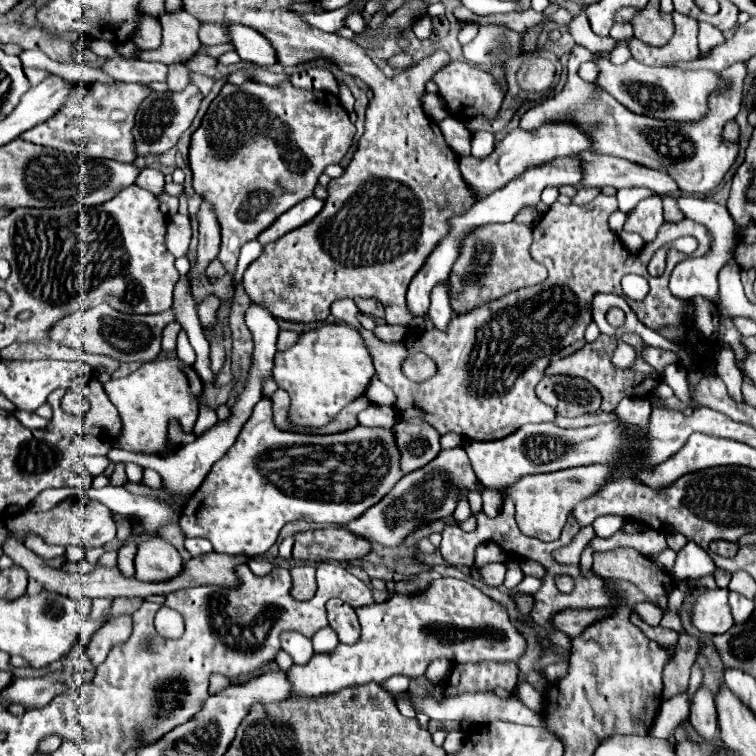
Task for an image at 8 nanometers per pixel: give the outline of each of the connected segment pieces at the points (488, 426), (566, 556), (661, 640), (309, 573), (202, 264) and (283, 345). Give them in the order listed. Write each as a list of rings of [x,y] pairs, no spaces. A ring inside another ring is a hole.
[[[598,194],[590,204],[586,206],[576,206],[576,204],[560,204],[554,202],[550,206],[550,210],[540,218],[540,222],[532,228],[534,232],[534,240],[530,246],[530,256],[544,264],[548,268],[548,278],[540,284],[528,286],[528,288],[520,288],[516,292],[508,292],[508,296],[500,296],[496,300],[484,302],[480,308],[474,308],[474,312],[468,312],[466,316],[454,316],[452,324],[448,324],[448,332],[436,332],[432,330],[424,330],[424,332],[410,332],[408,336],[404,336],[400,342],[384,342],[380,338],[376,338],[372,332],[368,332],[366,328],[362,328],[362,324],[358,322],[358,308],[354,304],[354,300],[338,300],[332,304],[332,316],[354,326],[372,356],[374,368],[378,378],[394,390],[396,394],[396,402],[394,406],[402,408],[408,406],[408,402],[412,404],[412,408],[422,410],[422,416],[428,414],[430,416],[430,424],[440,432],[458,432],[468,440],[498,440],[504,438],[512,432],[516,432],[520,426],[528,424],[528,422],[552,422],[556,412],[542,404],[536,394],[534,388],[540,382],[540,378],[544,376],[544,370],[548,368],[552,356],[560,350],[566,348],[578,340],[584,338],[584,330],[588,328],[588,324],[592,322],[592,298],[600,292],[612,292],[622,296],[624,300],[630,302],[630,308],[636,312],[636,316],[652,330],[660,332],[666,326],[682,326],[682,328],[696,328],[694,322],[694,304],[688,300],[680,300],[674,298],[670,294],[668,288],[668,278],[652,278],[646,270],[648,260],[652,258],[652,254],[668,244],[674,242],[674,238],[680,238],[684,234],[690,234],[698,240],[698,250],[696,256],[704,256],[710,252],[712,248],[712,234],[708,232],[708,228],[702,228],[702,224],[696,224],[694,220],[682,220],[682,222],[664,222],[660,232],[656,234],[656,240],[652,244],[644,244],[644,248],[636,254],[628,252],[622,242],[618,240],[618,236],[610,230],[608,226],[608,218],[612,212],[616,212],[616,196],[606,196],[606,194]],[[626,274],[640,274],[648,280],[650,284],[650,292],[644,300],[636,302],[626,298],[626,294],[620,288],[620,280]],[[418,352],[424,352],[426,356],[430,356],[436,366],[438,372],[426,380],[426,382],[412,382],[410,378],[404,376],[402,372],[402,362]]]
[[[592,526],[582,528],[582,530],[576,534],[576,538],[572,540],[570,546],[560,548],[560,550],[554,552],[554,558],[558,560],[558,564],[578,564],[578,562],[580,562],[580,554],[582,554],[582,550],[584,550],[584,546],[588,544],[590,538],[594,538]]]
[[[632,612],[630,620],[632,620],[632,624],[636,624],[636,626],[638,626],[638,628],[648,636],[648,638],[652,638],[654,642],[666,646],[670,658],[672,658],[678,642],[677,632],[670,630],[670,628],[662,628],[662,626],[650,626],[650,624],[646,624],[646,622],[636,614],[636,612]]]
[[[302,564],[290,570],[294,586],[292,586],[292,596],[296,600],[308,600],[316,592],[316,580],[314,580],[314,566]]]
[[[202,202],[200,212],[198,212],[198,222],[200,222],[200,238],[198,238],[198,256],[188,272],[188,280],[200,280],[208,268],[208,264],[218,256],[220,248],[220,228],[216,222],[214,212],[206,202]]]
[[[282,330],[280,336],[278,336],[278,342],[276,342],[276,348],[278,350],[286,350],[290,348],[298,338],[298,332],[290,332],[290,330]]]

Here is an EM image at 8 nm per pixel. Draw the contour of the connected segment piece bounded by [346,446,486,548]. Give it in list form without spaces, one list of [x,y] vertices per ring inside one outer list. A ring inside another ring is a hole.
[[[452,448],[452,450],[442,450],[430,464],[424,468],[418,468],[406,476],[402,476],[392,492],[380,500],[380,504],[374,504],[364,512],[360,518],[352,520],[346,524],[346,530],[372,542],[372,544],[382,544],[382,546],[400,546],[406,536],[410,536],[414,530],[426,526],[428,522],[442,520],[452,516],[458,500],[466,492],[482,492],[486,490],[480,480],[476,480],[476,474],[472,472],[470,460],[464,452],[464,448]],[[430,516],[430,520],[428,520]]]

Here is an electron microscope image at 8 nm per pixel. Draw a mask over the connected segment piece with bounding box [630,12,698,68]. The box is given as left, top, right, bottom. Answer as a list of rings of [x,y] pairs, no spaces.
[[[674,12],[674,26],[676,32],[672,40],[662,46],[654,48],[644,42],[638,42],[638,38],[630,40],[630,52],[632,56],[648,66],[676,66],[678,62],[696,60],[698,56],[698,22],[694,18],[688,18],[684,14]]]

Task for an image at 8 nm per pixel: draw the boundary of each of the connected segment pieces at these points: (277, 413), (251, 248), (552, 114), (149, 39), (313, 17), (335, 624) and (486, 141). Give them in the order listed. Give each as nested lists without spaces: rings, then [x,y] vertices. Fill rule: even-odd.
[[[278,388],[272,394],[272,412],[274,412],[274,424],[280,430],[294,430],[294,426],[288,422],[288,406],[290,406],[290,397],[288,392]]]
[[[257,239],[252,240],[244,244],[240,249],[239,259],[236,268],[236,274],[234,274],[234,280],[232,284],[238,284],[242,281],[243,274],[246,268],[262,253],[263,246]]]
[[[576,44],[569,55],[566,86],[556,96],[528,108],[520,118],[520,128],[530,132],[532,128],[540,128],[544,120],[560,120],[564,112],[572,112],[572,116],[576,116],[576,120],[580,120],[580,124],[588,128],[588,136],[592,136],[596,152],[618,156],[624,160],[632,160],[634,164],[644,164],[646,168],[668,172],[682,192],[712,192],[712,188],[716,188],[722,182],[724,174],[730,170],[740,150],[738,142],[728,142],[722,138],[722,130],[726,120],[732,120],[740,112],[744,82],[748,74],[746,64],[736,62],[728,66],[724,72],[718,72],[718,76],[724,76],[724,82],[732,84],[732,88],[728,88],[728,92],[716,92],[716,96],[708,100],[708,116],[704,116],[704,120],[696,120],[696,124],[672,124],[668,120],[656,120],[650,116],[628,112],[628,108],[624,108],[618,100],[608,96],[606,90],[602,90],[596,84],[584,82],[578,75],[580,64],[593,61],[594,58],[596,55],[584,46]]]
[[[142,14],[140,28],[134,32],[132,42],[138,48],[144,48],[144,50],[156,50],[156,48],[160,48],[160,44],[162,44],[162,24],[160,24],[158,16]]]
[[[338,8],[332,12],[322,14],[302,14],[308,22],[312,22],[314,28],[320,28],[324,32],[338,32],[344,26],[344,16],[348,16],[348,8]]]
[[[330,600],[326,604],[326,610],[328,610],[330,626],[336,630],[340,642],[348,645],[355,644],[361,634],[361,627],[354,608],[342,600]]]
[[[477,131],[473,133],[471,140],[471,155],[476,158],[486,158],[495,147],[495,136],[487,131]]]

